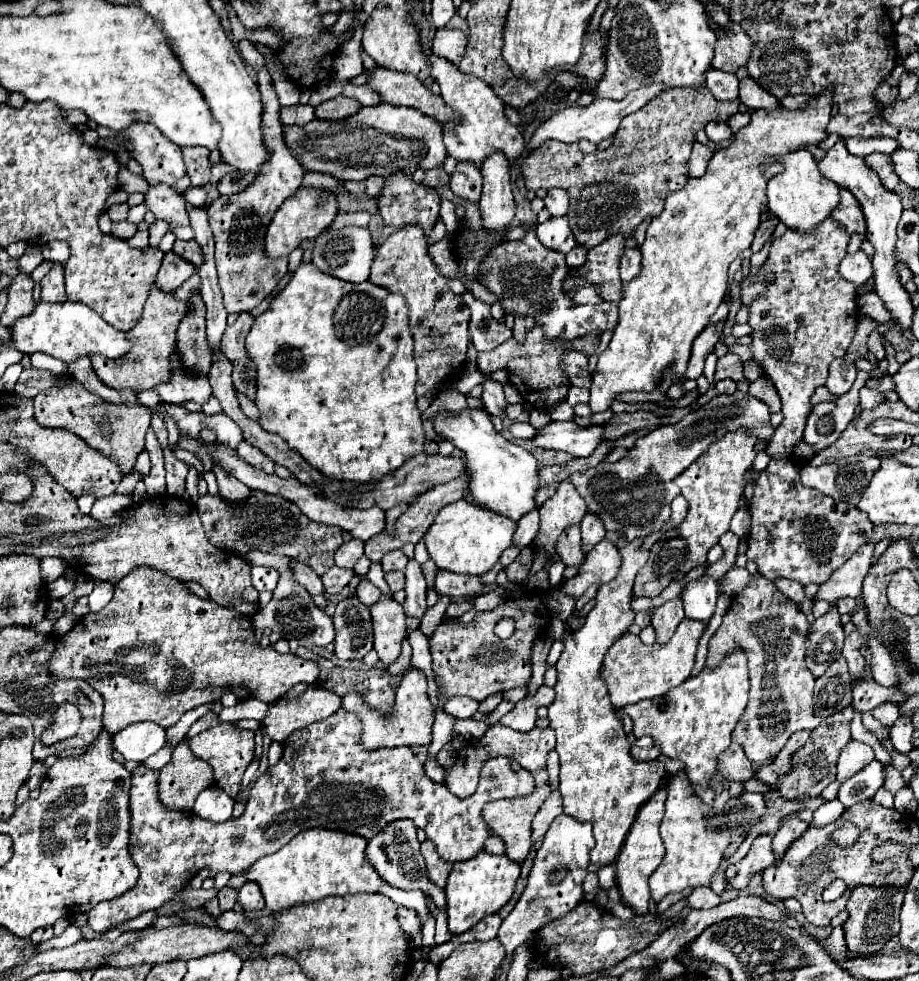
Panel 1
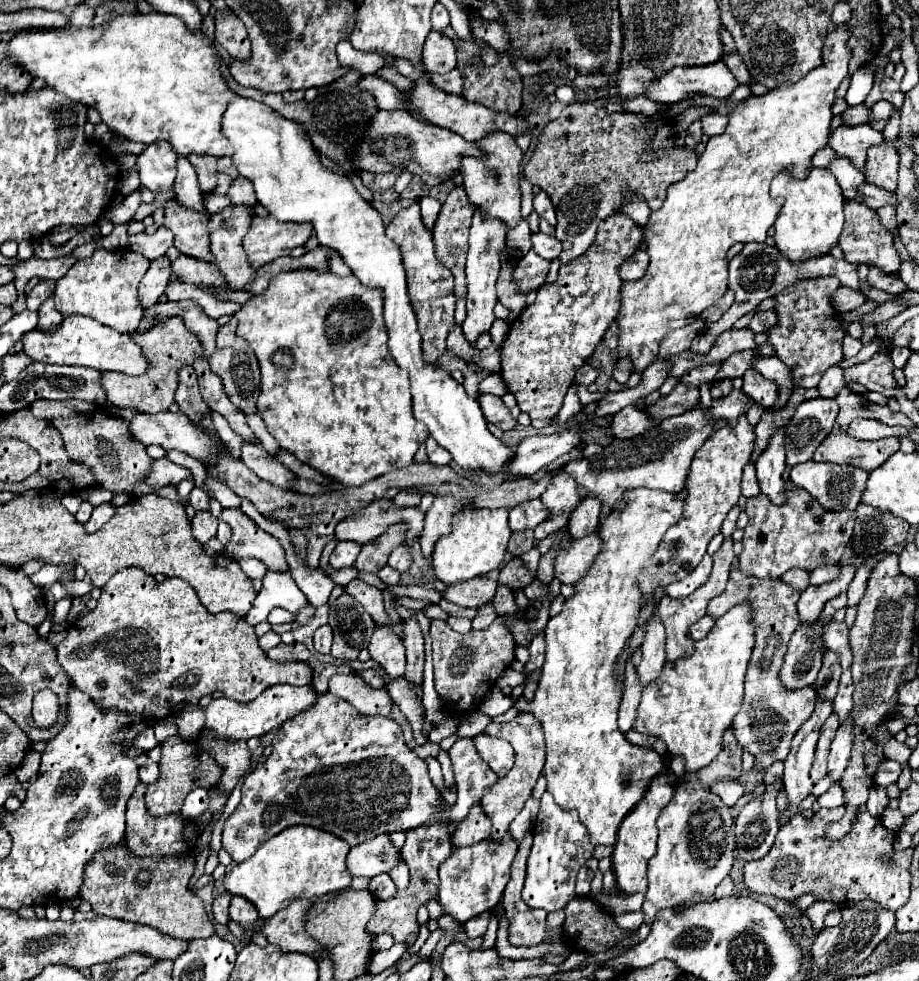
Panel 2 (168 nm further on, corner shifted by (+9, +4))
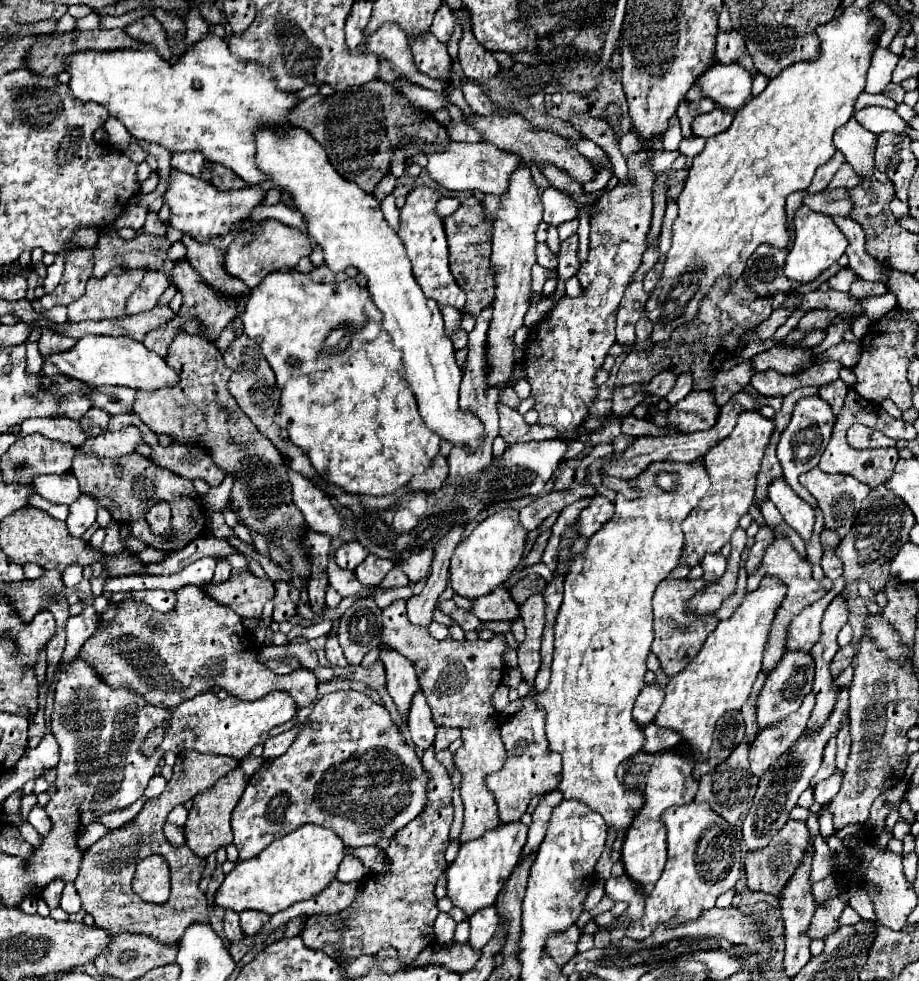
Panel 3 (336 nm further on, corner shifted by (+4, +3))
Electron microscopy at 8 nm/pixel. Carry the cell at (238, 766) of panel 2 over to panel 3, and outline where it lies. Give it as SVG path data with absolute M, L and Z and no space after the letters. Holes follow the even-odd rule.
M253 754L245 756L243 760L239 760L239 768L243 768L245 776L253 776L255 770L257 770L261 764L263 764L263 758L257 758L257 756L253 756Z

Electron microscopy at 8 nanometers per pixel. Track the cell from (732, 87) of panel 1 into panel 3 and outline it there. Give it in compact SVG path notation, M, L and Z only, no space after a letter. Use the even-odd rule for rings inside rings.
M713 64L695 80L695 86L719 108L739 110L751 96L751 80L751 74L739 64Z

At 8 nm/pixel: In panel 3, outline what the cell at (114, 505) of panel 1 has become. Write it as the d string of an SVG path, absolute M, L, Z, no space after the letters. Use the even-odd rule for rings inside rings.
M81 496L79 500L75 500L69 506L69 518L67 518L69 532L77 538L83 536L83 532L95 522L95 516L97 516L97 506L95 506L93 498Z

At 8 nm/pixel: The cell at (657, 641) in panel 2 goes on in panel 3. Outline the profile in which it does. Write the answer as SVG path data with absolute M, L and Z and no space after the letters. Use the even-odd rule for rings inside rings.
M657 682L643 686L643 690L639 692L635 700L635 708L633 708L633 716L639 726L647 726L649 722L653 722L653 716L661 706L663 696L665 696L665 688L659 686Z

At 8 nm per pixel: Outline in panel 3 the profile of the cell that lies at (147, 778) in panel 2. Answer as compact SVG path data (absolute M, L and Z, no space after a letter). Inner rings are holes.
M155 774L155 776L149 780L149 786L147 786L147 790L145 790L145 796L147 796L147 798L159 796L159 794L165 790L165 784L167 784L167 780L165 780L163 776Z

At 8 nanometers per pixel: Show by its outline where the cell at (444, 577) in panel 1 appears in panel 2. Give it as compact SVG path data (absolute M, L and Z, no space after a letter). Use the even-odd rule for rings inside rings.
M478 577L478 579L470 579L458 585L450 585L444 591L444 599L460 605L460 607L472 607L478 609L486 603L492 603L494 593L496 593L496 581L490 581L488 577Z

